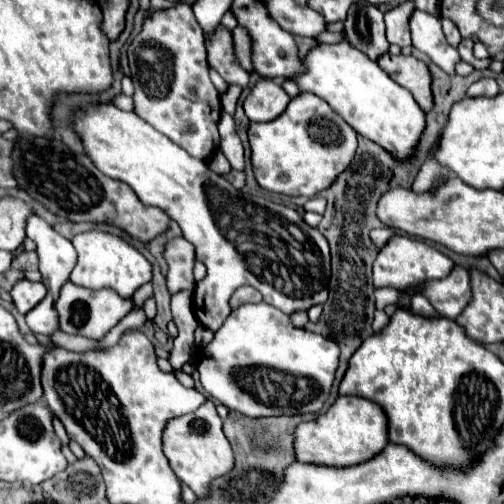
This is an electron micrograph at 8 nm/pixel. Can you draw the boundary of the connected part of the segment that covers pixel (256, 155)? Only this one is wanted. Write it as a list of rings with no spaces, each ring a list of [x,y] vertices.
[[[302,92],[292,98],[288,108],[268,124],[248,126],[252,168],[256,182],[278,194],[312,198],[332,186],[332,180],[348,168],[356,152],[356,132],[316,94]]]

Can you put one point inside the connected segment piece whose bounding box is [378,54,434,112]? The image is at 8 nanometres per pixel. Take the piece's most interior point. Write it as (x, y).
(413, 74)

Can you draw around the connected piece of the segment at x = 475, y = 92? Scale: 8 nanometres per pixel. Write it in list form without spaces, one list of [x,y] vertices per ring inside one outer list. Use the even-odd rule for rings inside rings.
[[[480,78],[468,88],[468,96],[496,96],[498,84],[494,78]]]

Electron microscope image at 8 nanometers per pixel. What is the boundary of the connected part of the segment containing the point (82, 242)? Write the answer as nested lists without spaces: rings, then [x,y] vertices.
[[[84,232],[78,234],[72,240],[76,252],[78,252],[78,262],[72,270],[70,280],[76,286],[84,286],[90,290],[102,290],[102,288],[112,288],[120,298],[130,298],[136,288],[140,288],[142,284],[152,280],[152,266],[150,262],[136,250],[132,248],[128,242],[124,242],[122,238],[108,234],[108,232]]]

